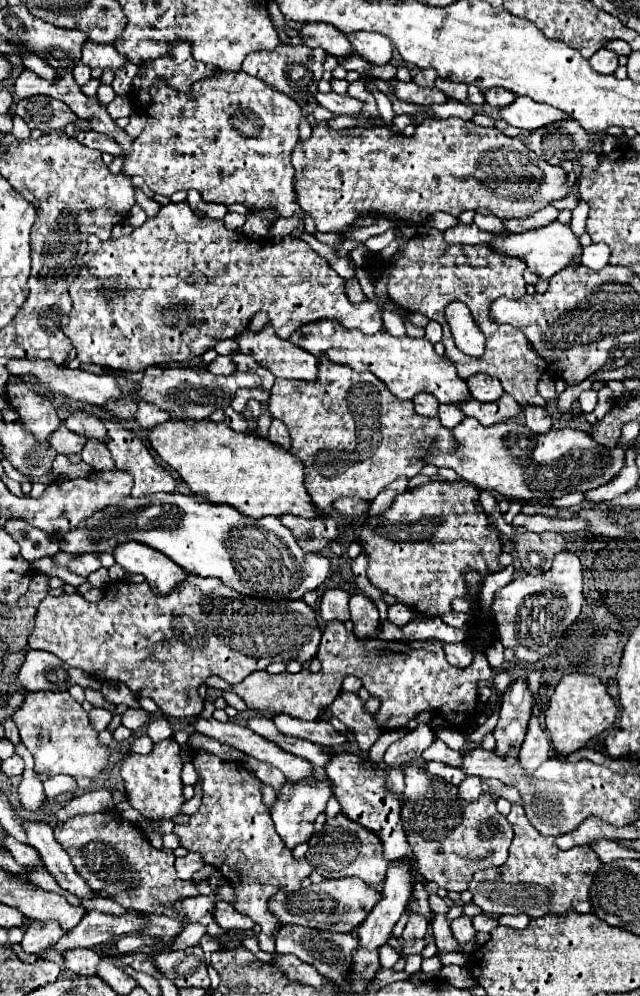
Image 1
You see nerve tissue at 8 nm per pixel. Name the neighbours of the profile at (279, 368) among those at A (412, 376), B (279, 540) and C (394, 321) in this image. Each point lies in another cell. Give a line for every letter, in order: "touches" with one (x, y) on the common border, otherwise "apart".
A: touches (302, 348)
B: apart
C: apart

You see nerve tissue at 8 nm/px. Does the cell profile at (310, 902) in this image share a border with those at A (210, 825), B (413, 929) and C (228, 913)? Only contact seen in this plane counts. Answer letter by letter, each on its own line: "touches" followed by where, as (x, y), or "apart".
A: touches (272, 895)
B: apart
C: apart

